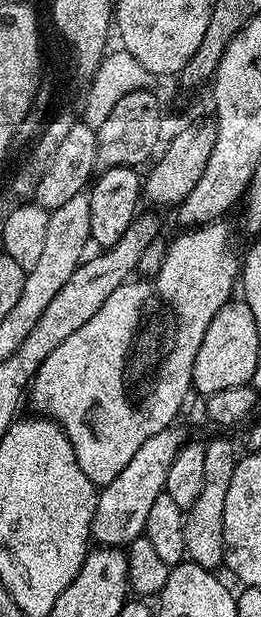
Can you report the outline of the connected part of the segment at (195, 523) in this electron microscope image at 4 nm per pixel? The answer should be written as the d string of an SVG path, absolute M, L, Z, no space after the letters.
M216 438L205 445L204 479L202 493L198 500L184 515L184 535L186 536L185 555L202 568L213 572L224 566L224 513L226 512L226 491L230 489L230 480L238 461L238 453L224 438Z

